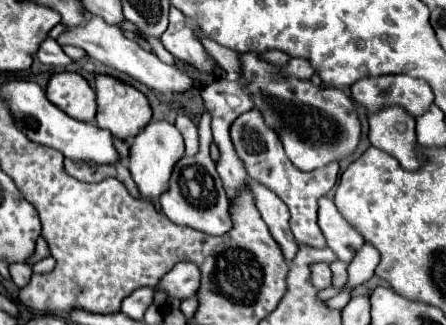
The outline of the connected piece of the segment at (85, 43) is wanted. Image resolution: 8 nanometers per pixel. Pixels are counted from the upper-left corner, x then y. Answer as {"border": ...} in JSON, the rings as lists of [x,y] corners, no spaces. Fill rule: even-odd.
{"border":[[[92,17],[86,25],[82,27],[74,27],[66,33],[62,33],[58,39],[56,39],[60,45],[76,45],[76,47],[82,47],[92,59],[98,59],[122,73],[128,73],[132,75],[134,79],[138,79],[140,83],[148,85],[150,89],[156,89],[158,93],[164,93],[164,95],[180,95],[180,93],[186,93],[192,89],[192,79],[176,65],[166,65],[162,63],[154,53],[150,51],[144,51],[138,43],[130,41],[124,37],[122,29],[114,27],[114,25],[106,25],[106,21],[102,21],[100,17]]]}

